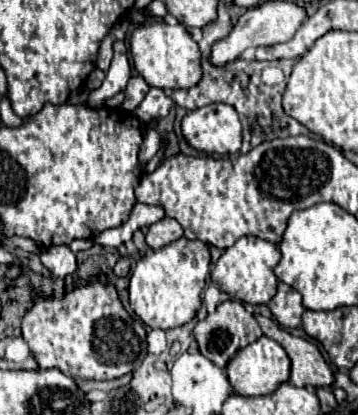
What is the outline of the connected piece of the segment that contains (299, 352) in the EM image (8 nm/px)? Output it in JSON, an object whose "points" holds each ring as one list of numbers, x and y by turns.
{"points":[[256,315,256,321,260,323,262,331,266,337,278,341,284,351,288,353,292,361,292,371,290,371,290,383,294,387,332,387,336,377,318,351,318,347,302,337,294,337,288,331,284,331,276,321]]}

